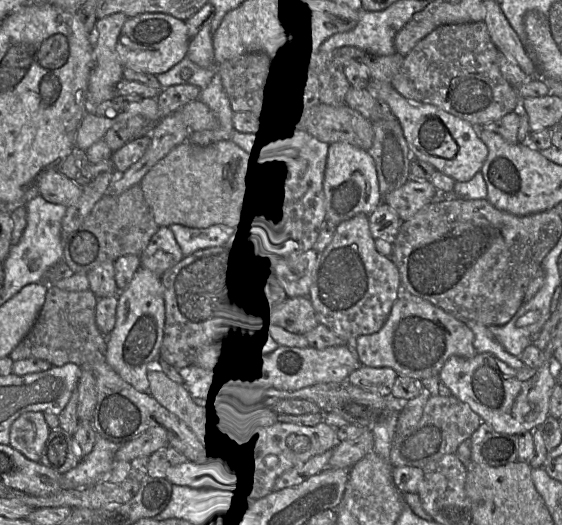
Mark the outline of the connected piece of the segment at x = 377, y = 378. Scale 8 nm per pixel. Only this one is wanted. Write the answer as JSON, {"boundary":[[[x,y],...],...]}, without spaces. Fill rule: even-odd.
{"boundary":[[[361,365],[350,373],[347,381],[360,389],[387,396],[390,395],[397,376],[392,368]]]}

